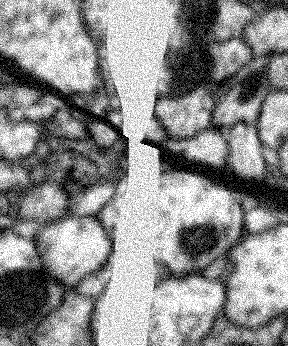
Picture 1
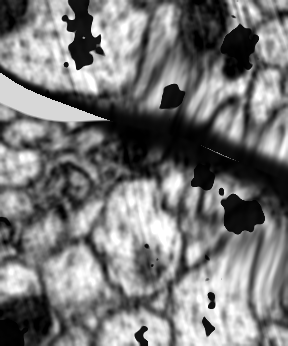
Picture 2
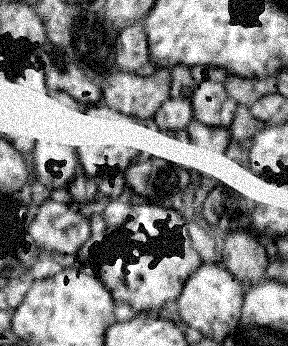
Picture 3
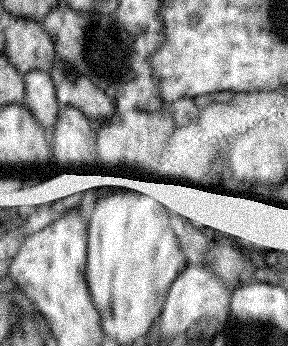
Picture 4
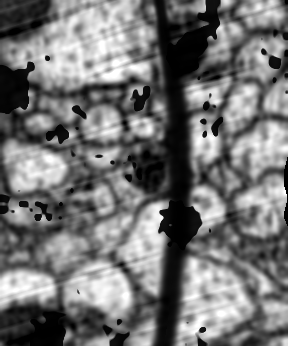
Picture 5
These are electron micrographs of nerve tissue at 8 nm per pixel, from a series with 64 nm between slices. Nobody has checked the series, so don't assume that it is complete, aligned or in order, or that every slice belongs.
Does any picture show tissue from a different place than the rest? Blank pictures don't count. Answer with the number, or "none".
none

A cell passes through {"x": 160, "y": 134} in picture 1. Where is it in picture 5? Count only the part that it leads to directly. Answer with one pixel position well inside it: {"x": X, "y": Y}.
{"x": 146, "y": 127}

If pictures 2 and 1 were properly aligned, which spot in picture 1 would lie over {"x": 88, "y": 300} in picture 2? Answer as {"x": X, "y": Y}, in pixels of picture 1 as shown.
{"x": 94, "y": 269}

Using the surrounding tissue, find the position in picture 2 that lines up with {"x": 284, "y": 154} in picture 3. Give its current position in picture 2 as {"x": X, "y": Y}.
{"x": 8, "y": 171}

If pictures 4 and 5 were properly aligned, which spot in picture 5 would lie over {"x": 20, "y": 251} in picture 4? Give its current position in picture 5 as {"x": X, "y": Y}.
{"x": 241, "y": 285}

